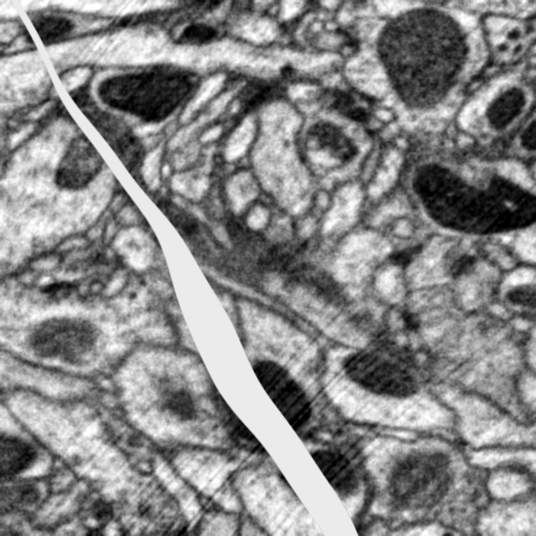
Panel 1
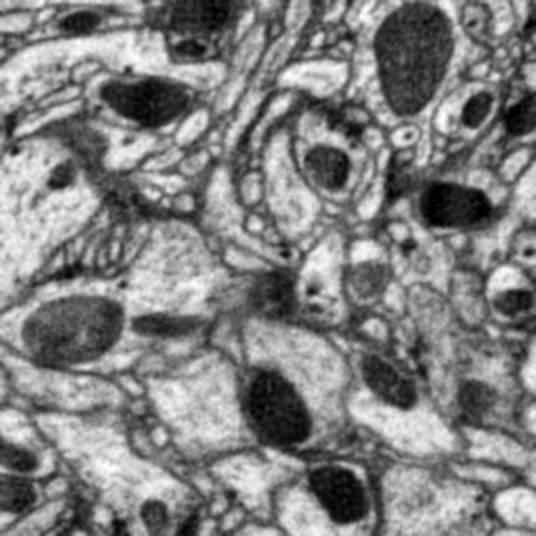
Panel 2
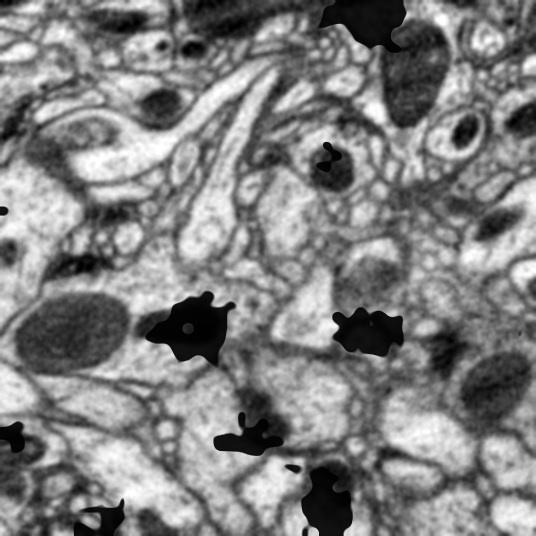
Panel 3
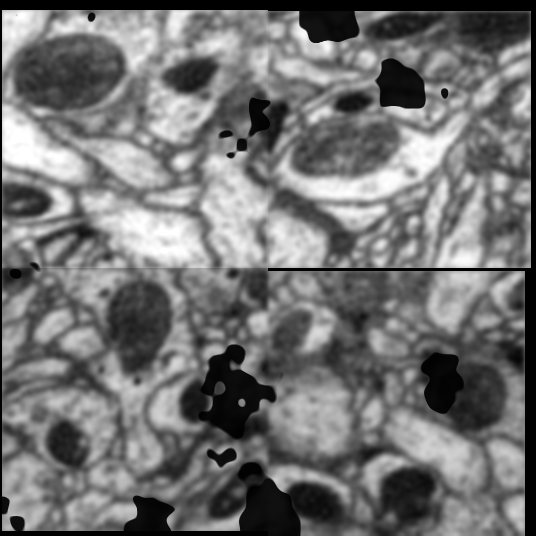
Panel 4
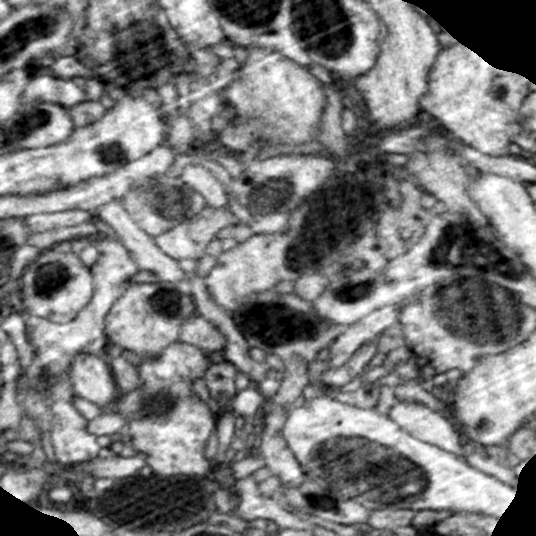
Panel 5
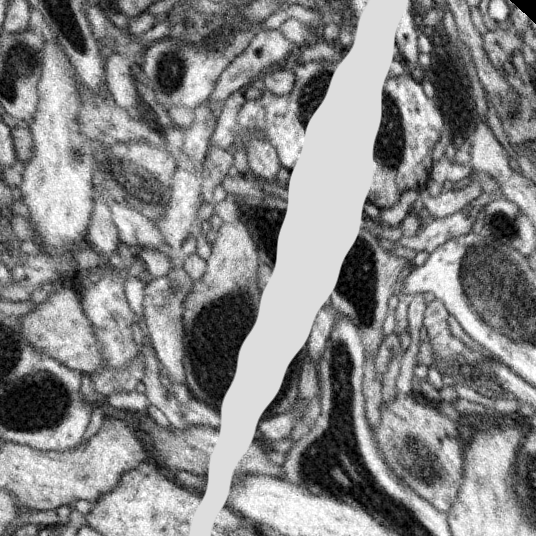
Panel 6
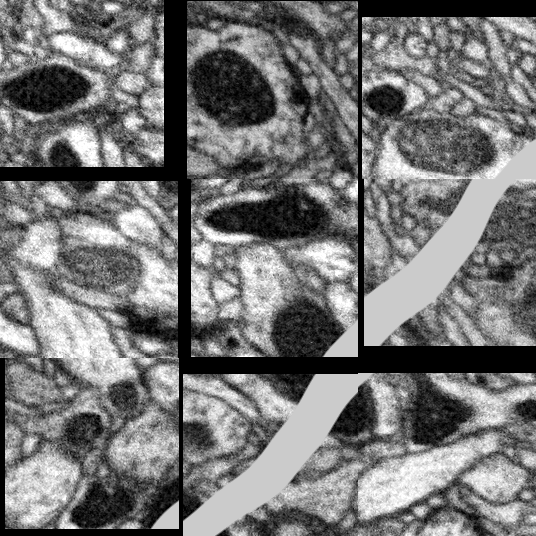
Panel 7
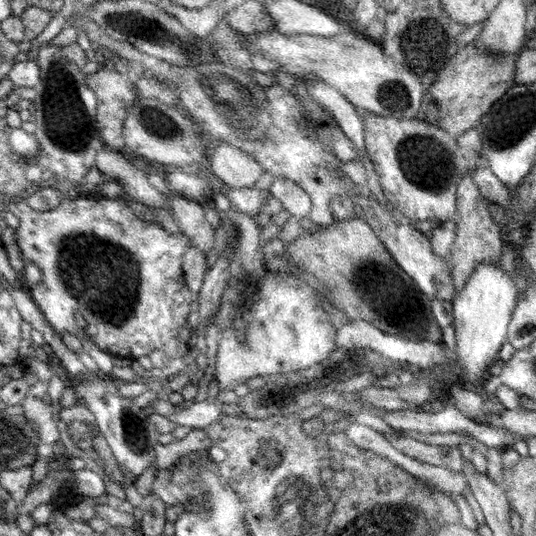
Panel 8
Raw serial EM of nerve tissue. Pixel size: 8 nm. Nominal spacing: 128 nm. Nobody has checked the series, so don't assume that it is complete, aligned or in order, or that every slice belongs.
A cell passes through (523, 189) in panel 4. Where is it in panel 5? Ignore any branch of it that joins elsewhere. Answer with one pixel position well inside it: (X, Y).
(201, 332)

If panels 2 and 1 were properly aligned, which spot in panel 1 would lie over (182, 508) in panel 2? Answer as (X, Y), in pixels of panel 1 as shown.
(172, 514)

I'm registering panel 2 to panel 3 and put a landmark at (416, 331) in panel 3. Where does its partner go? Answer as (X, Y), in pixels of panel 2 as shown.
(409, 333)

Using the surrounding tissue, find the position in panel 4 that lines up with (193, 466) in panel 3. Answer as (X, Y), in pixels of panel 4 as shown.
(195, 203)

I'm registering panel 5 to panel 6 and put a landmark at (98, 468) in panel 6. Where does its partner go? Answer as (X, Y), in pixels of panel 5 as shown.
(404, 51)

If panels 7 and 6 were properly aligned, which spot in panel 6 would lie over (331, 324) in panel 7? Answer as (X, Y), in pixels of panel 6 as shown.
(293, 372)

